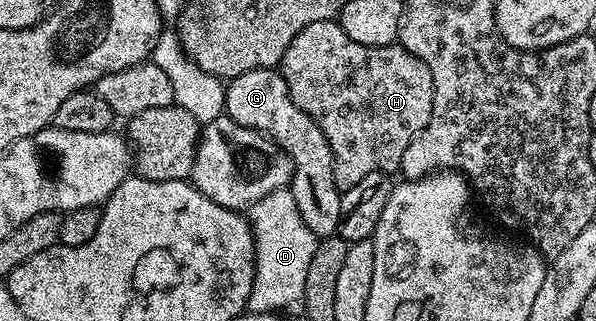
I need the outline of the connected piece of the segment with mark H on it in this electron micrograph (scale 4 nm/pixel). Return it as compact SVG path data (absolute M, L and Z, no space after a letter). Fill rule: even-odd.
M331 19L315 21L295 33L291 45L287 45L287 53L283 53L279 70L283 81L287 81L291 101L295 101L295 105L299 105L299 109L303 109L303 113L323 129L323 137L327 137L333 158L335 185L342 192L359 185L359 181L363 181L363 177L371 177L371 173L396 172L407 145L411 145L431 117L431 69L427 69L422 59L397 43L382 47L359 45L359 41L351 41L351 37L343 33L340 22Z

